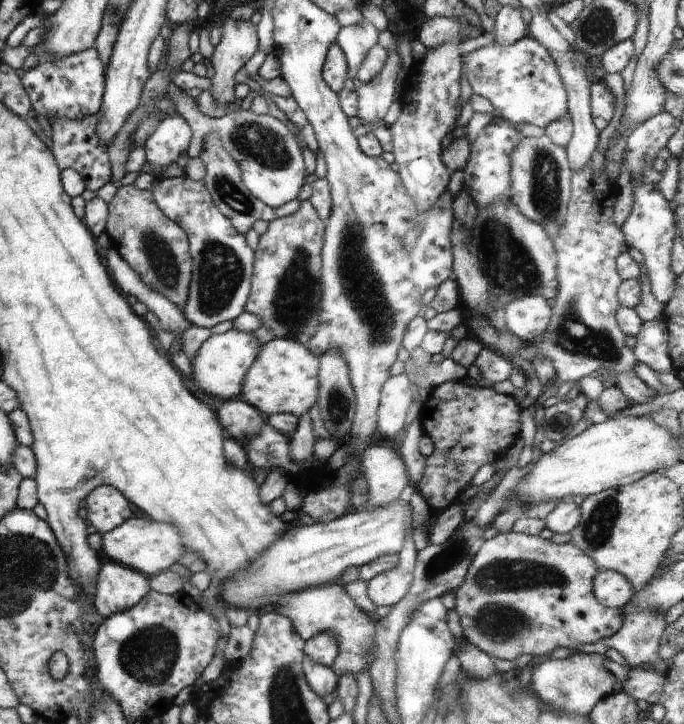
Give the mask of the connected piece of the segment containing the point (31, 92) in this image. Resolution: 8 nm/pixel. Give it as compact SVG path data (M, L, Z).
M43 43L34 48L32 53L36 55L36 64L21 73L21 81L26 94L32 100L31 108L36 108L40 116L47 120L50 118L80 120L84 116L94 116L101 111L106 66L100 60L100 54L95 46L60 59L49 54Z

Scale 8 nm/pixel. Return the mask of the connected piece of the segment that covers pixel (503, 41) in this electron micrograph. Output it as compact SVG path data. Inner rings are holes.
M502 6L494 17L495 44L498 46L510 46L524 38L528 33L528 26L522 19L521 10L515 6Z

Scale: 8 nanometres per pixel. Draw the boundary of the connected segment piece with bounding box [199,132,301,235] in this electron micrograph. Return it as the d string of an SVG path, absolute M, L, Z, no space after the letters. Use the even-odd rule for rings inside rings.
M209 132L203 142L201 148L200 160L205 166L206 175L203 178L204 184L210 192L212 202L214 206L228 217L228 220L232 223L232 226L236 228L240 234L244 235L248 230L254 226L256 220L269 220L273 218L284 218L284 216L290 216L294 214L298 208L300 208L301 201L296 199L292 202L287 202L280 208L274 208L264 204L261 200L258 200L248 188L246 188L244 182L242 182L242 174L240 172L240 166L236 164L236 160L233 160L232 154L228 154L220 142L220 136L216 132Z

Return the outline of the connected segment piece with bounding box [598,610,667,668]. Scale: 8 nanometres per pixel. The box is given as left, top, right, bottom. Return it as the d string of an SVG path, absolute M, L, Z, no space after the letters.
M632 610L625 615L620 630L598 641L624 656L630 667L660 662L659 644L667 622L658 610Z

